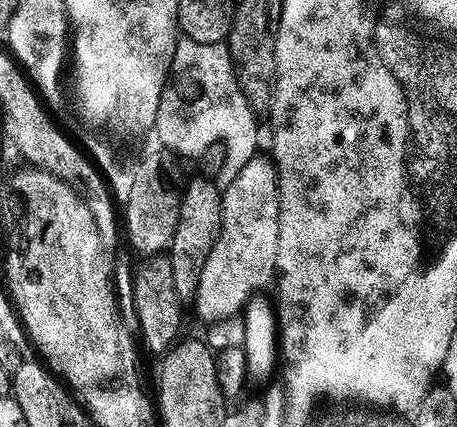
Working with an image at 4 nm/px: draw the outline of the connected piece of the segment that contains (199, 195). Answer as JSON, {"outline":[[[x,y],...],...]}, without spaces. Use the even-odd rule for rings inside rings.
{"outline":[[[211,177],[192,178],[188,182],[188,187],[183,187],[178,228],[174,228],[172,244],[166,251],[166,264],[172,269],[174,288],[182,300],[191,299],[198,288],[198,280],[202,280],[202,268],[206,268],[206,260],[210,260],[210,252],[218,240],[222,208],[225,205],[222,190]]]}

